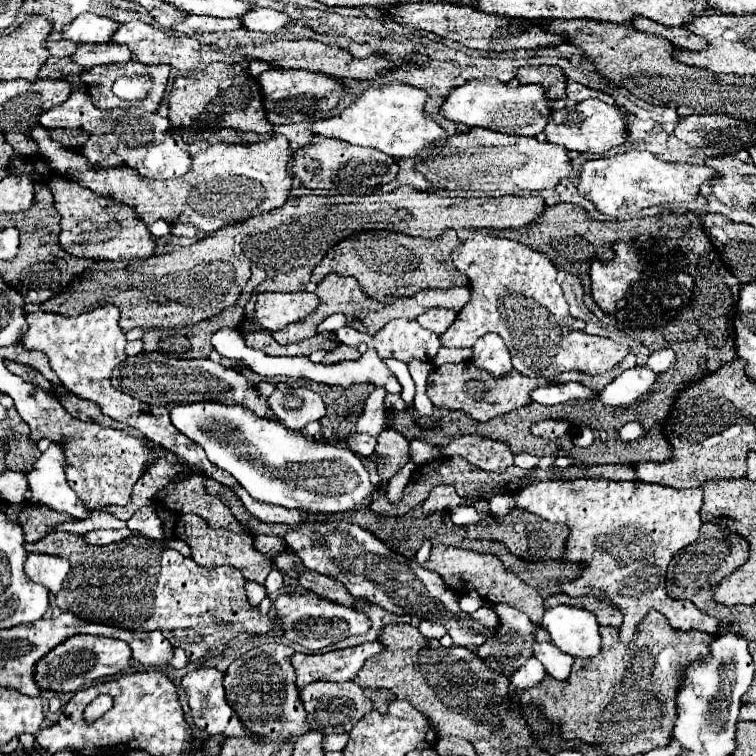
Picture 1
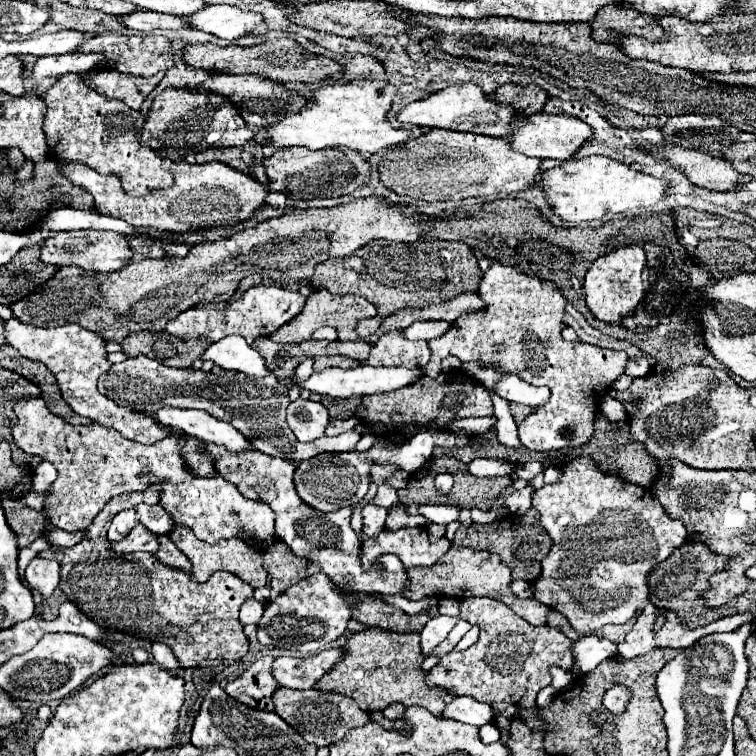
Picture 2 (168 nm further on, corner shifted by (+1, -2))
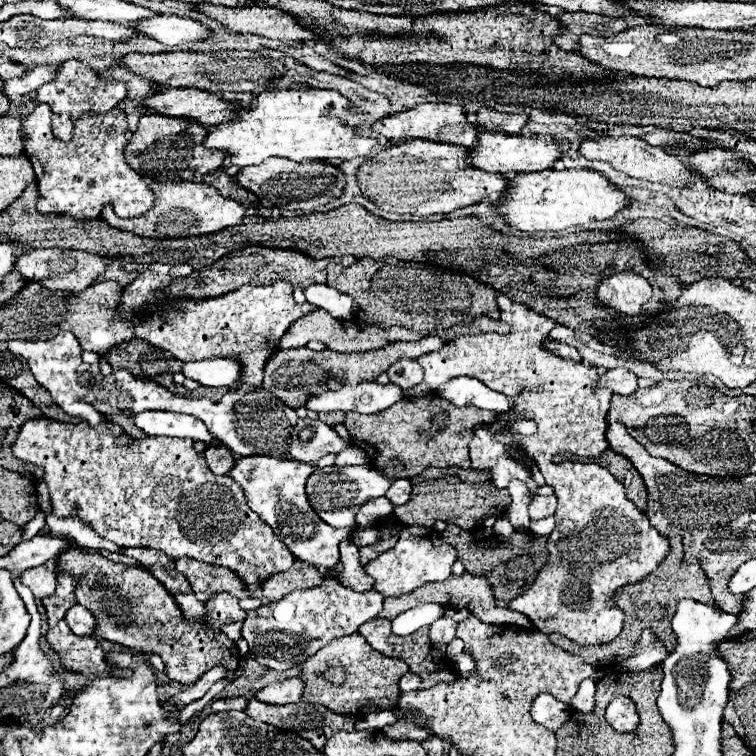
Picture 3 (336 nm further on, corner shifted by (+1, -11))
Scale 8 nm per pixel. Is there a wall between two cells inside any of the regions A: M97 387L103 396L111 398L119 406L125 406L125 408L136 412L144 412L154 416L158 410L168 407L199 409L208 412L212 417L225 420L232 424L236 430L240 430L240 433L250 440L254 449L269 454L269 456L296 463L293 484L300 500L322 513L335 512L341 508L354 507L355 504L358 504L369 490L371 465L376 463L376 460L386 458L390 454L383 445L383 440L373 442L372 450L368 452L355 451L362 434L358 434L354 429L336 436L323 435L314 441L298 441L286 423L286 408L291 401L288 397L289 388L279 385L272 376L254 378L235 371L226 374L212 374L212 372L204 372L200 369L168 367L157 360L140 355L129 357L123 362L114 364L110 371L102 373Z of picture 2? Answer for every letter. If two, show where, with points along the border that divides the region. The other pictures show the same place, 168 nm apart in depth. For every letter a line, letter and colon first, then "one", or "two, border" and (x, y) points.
A: two, border (354, 451), (327, 451), (296, 463)

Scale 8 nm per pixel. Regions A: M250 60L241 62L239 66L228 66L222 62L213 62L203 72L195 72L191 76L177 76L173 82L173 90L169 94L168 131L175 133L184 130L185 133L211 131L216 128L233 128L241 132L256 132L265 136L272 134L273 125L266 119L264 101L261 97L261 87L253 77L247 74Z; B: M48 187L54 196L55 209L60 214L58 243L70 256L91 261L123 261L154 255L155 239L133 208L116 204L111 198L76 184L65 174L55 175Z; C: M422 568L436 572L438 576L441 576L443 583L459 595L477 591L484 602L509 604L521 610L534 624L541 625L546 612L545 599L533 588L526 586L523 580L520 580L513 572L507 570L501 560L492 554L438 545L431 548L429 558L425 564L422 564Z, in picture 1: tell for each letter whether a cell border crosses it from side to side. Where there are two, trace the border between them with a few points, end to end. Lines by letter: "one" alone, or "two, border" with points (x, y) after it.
A: one
B: one
C: one

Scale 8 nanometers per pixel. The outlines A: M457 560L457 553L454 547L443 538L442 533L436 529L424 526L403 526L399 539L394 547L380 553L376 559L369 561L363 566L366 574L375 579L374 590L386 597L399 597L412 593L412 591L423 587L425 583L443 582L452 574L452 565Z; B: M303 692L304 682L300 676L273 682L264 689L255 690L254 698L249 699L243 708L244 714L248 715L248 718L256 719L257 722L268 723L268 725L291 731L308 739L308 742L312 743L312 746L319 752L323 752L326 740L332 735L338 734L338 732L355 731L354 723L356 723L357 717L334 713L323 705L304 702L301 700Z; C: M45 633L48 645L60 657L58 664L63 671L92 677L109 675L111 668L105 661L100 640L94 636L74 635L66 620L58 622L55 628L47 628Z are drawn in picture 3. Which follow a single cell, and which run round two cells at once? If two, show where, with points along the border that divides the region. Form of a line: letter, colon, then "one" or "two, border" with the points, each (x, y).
A: one
B: two, border (254, 698), (269, 705), (295, 703), (300, 700)
C: one

